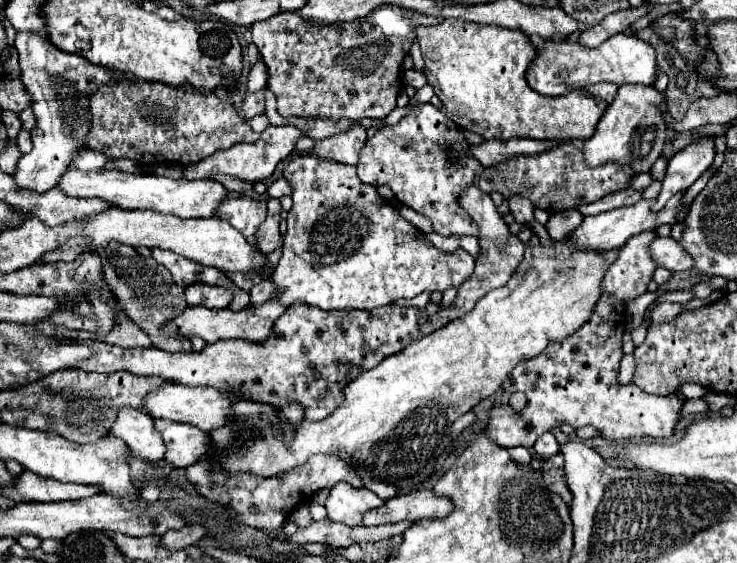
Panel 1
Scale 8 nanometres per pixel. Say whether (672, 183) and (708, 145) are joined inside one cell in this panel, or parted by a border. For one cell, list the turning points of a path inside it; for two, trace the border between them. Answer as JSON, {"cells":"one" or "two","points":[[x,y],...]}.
{"cells":"one","points":[[683,184],[705,161]]}

